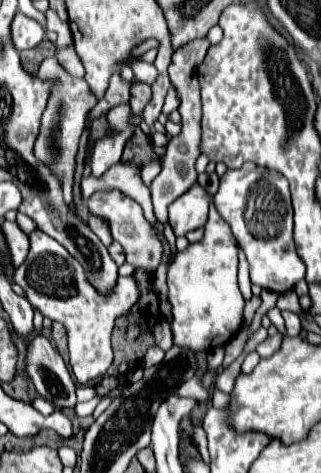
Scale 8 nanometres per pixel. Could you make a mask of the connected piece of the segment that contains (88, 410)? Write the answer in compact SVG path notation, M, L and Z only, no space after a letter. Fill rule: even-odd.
M95 397L87 402L79 402L74 407L75 413L80 417L91 416L100 401L100 398Z

